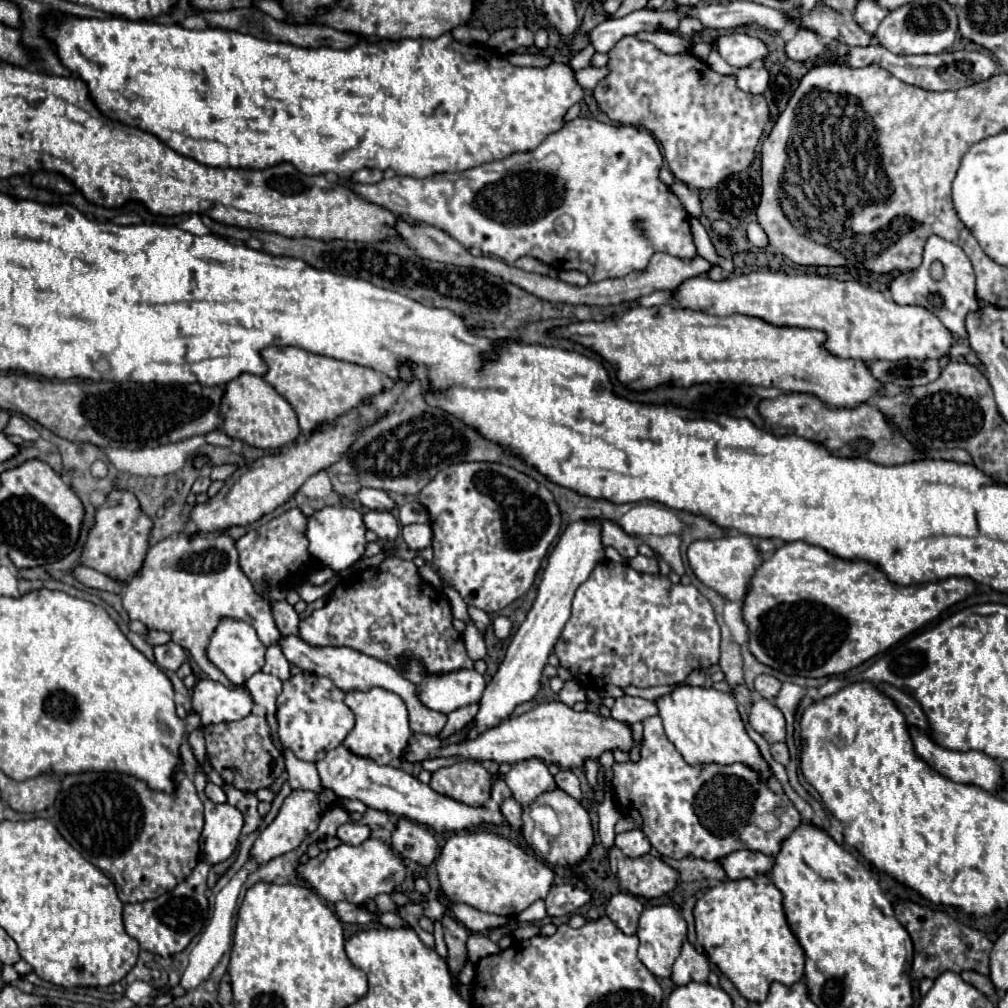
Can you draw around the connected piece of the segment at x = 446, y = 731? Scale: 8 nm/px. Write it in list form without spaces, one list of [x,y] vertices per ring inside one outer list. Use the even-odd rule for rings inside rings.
[[[468,705],[468,707],[464,707],[464,709],[456,709],[456,711],[452,711],[452,713],[448,715],[448,723],[446,723],[446,727],[438,733],[440,741],[444,741],[444,737],[450,737],[452,733],[460,731],[468,721],[474,719],[476,713],[478,713],[478,705]]]

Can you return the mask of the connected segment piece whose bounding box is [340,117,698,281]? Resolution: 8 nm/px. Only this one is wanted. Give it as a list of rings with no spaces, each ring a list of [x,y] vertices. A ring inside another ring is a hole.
[[[578,117],[566,123],[560,131],[548,135],[544,143],[528,153],[512,153],[504,159],[462,173],[438,173],[426,179],[392,177],[382,179],[376,185],[356,185],[350,179],[340,179],[340,183],[356,191],[368,203],[392,209],[392,213],[406,219],[430,223],[448,231],[464,247],[476,247],[484,255],[496,255],[508,265],[518,257],[528,255],[556,271],[576,269],[586,273],[590,281],[604,281],[646,269],[650,257],[658,251],[680,259],[692,259],[698,255],[690,233],[688,213],[680,199],[672,191],[668,193],[668,187],[658,177],[662,161],[658,143],[646,129],[608,125],[596,119]]]

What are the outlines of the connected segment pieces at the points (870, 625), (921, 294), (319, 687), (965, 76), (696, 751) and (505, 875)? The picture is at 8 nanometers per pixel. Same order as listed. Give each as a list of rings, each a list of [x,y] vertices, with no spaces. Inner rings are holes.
[[[794,541],[778,547],[774,555],[764,559],[750,581],[750,589],[742,609],[744,621],[750,629],[750,651],[760,663],[786,675],[794,673],[800,677],[828,677],[858,667],[860,663],[886,651],[906,635],[922,629],[944,609],[972,595],[974,587],[976,583],[968,577],[952,577],[938,583],[900,587],[892,583],[886,573],[874,563],[862,559],[840,559],[836,555],[830,555],[822,547]]]
[[[930,235],[926,245],[924,245],[924,255],[922,263],[918,269],[912,269],[908,273],[900,273],[898,277],[892,279],[890,283],[890,297],[900,303],[900,305],[922,305],[930,313],[934,313],[954,335],[966,339],[966,329],[964,329],[964,319],[970,311],[976,311],[980,307],[980,301],[976,297],[976,283],[974,283],[974,269],[972,263],[968,261],[966,253],[954,245],[948,243],[942,237]],[[934,261],[940,261],[944,265],[944,277],[940,281],[930,277],[930,265]]]
[[[298,673],[284,681],[284,691],[278,697],[278,739],[302,761],[320,761],[330,749],[336,749],[354,727],[354,713],[344,705],[344,693],[316,673]]]
[[[876,41],[866,45],[866,47],[852,47],[850,51],[850,59],[848,59],[850,67],[866,67],[866,65],[882,65],[882,69],[890,71],[892,75],[896,75],[900,81],[910,83],[910,85],[918,85],[922,89],[928,91],[948,91],[948,89],[960,89],[966,85],[974,85],[978,81],[990,79],[996,73],[996,63],[980,53],[980,51],[944,51],[944,53],[936,53],[936,55],[920,55],[920,57],[900,57],[894,53],[888,53],[882,45],[878,45]]]
[[[678,685],[672,693],[664,695],[662,699],[656,699],[656,705],[664,721],[666,737],[674,743],[674,747],[680,751],[688,765],[744,763],[760,775],[760,781],[768,781],[774,775],[766,759],[760,755],[758,745],[746,733],[736,699],[730,693],[722,693],[708,687]]]
[[[464,831],[452,835],[436,859],[436,873],[450,903],[466,903],[478,911],[516,917],[534,901],[544,899],[554,873],[538,859],[494,833]]]

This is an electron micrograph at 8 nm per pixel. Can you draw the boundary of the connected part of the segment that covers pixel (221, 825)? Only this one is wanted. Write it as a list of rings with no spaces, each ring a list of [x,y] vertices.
[[[198,763],[198,771],[194,776],[194,785],[204,803],[204,829],[200,835],[200,857],[210,865],[226,861],[238,845],[238,837],[244,825],[242,813],[228,803],[212,803],[204,793],[207,777]]]

